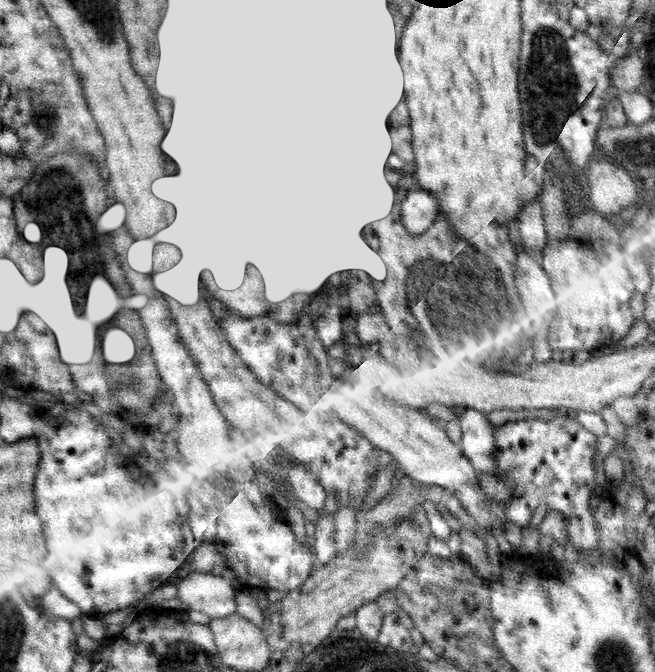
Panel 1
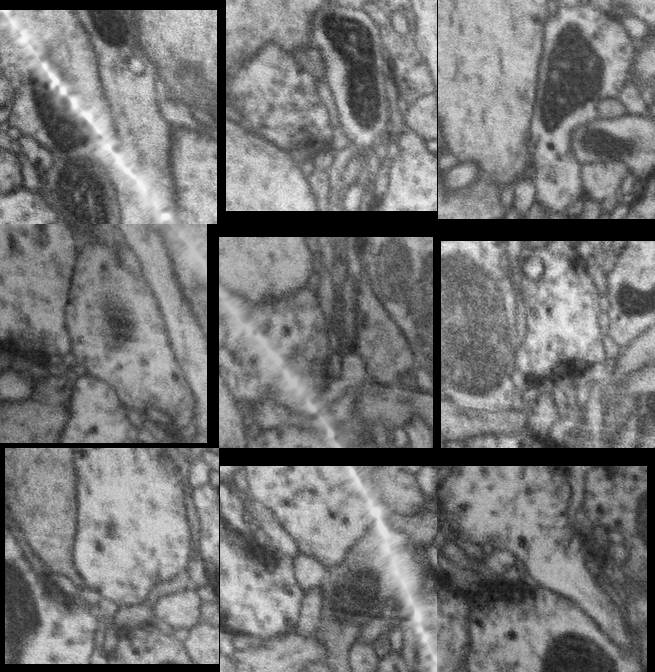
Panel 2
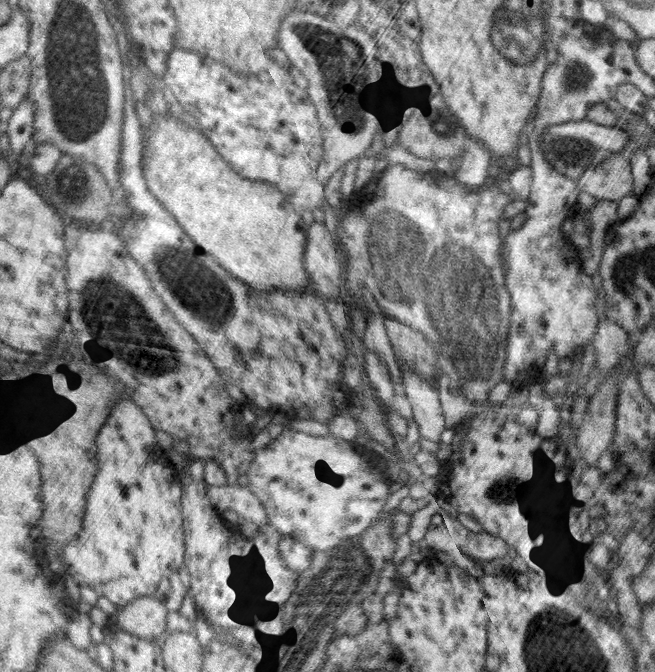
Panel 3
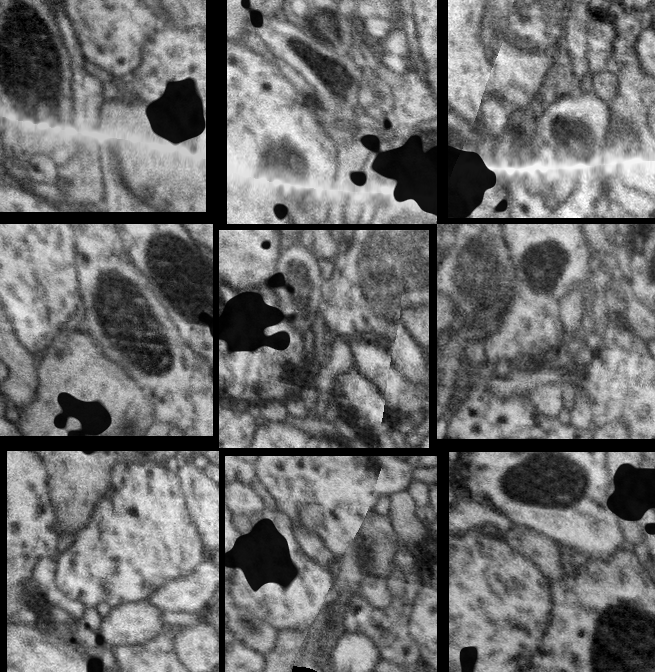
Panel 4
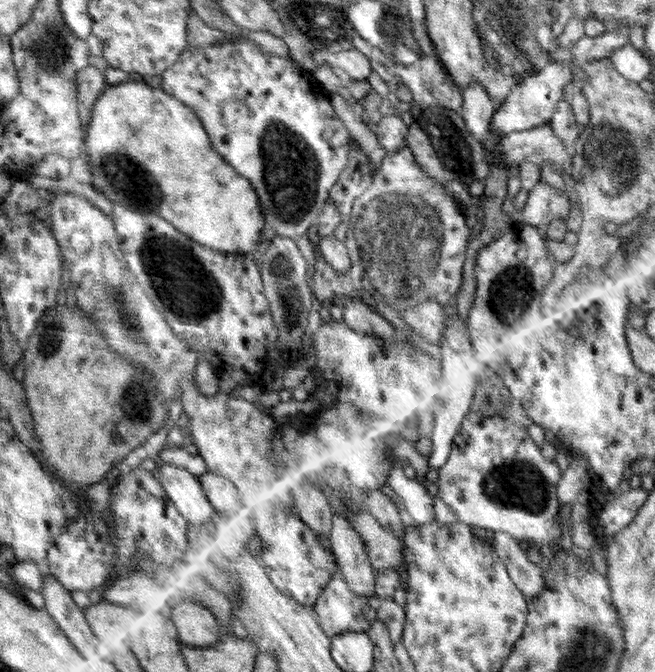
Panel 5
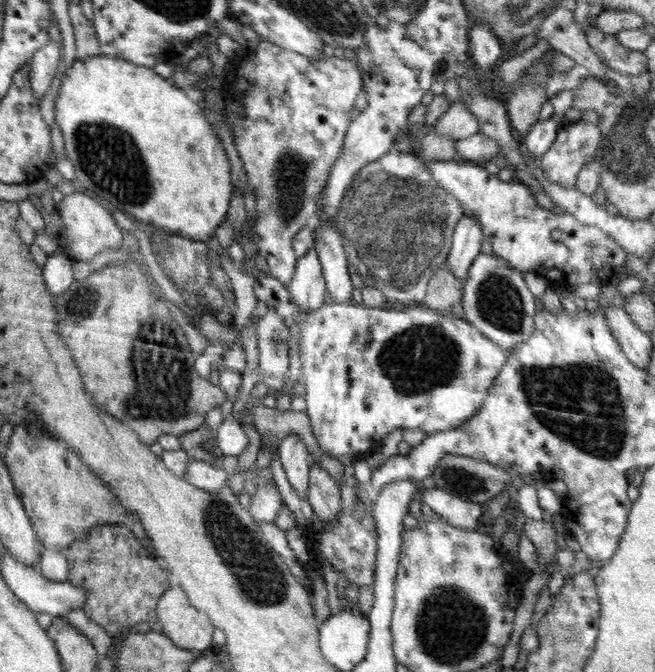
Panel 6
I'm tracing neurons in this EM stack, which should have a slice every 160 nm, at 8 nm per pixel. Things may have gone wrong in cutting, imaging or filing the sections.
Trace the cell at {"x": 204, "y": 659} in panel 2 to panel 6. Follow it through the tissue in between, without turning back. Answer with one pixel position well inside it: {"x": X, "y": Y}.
{"x": 190, "y": 628}

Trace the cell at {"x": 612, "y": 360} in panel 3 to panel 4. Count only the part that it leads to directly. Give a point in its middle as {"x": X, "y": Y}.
{"x": 643, "y": 322}

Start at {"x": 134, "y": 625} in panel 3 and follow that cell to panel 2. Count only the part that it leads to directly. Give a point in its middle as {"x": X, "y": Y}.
{"x": 182, "y": 611}

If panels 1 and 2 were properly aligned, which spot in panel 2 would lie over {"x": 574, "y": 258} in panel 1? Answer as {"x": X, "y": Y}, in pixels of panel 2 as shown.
{"x": 563, "y": 263}

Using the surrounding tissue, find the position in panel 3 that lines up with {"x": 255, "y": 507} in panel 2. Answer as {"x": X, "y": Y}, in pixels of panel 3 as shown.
{"x": 248, "y": 501}

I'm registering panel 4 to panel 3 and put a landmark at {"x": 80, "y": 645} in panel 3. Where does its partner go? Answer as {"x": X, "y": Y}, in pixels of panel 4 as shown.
{"x": 73, "y": 660}

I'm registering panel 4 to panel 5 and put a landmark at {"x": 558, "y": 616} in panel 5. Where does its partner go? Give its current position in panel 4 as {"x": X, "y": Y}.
{"x": 598, "y": 610}

